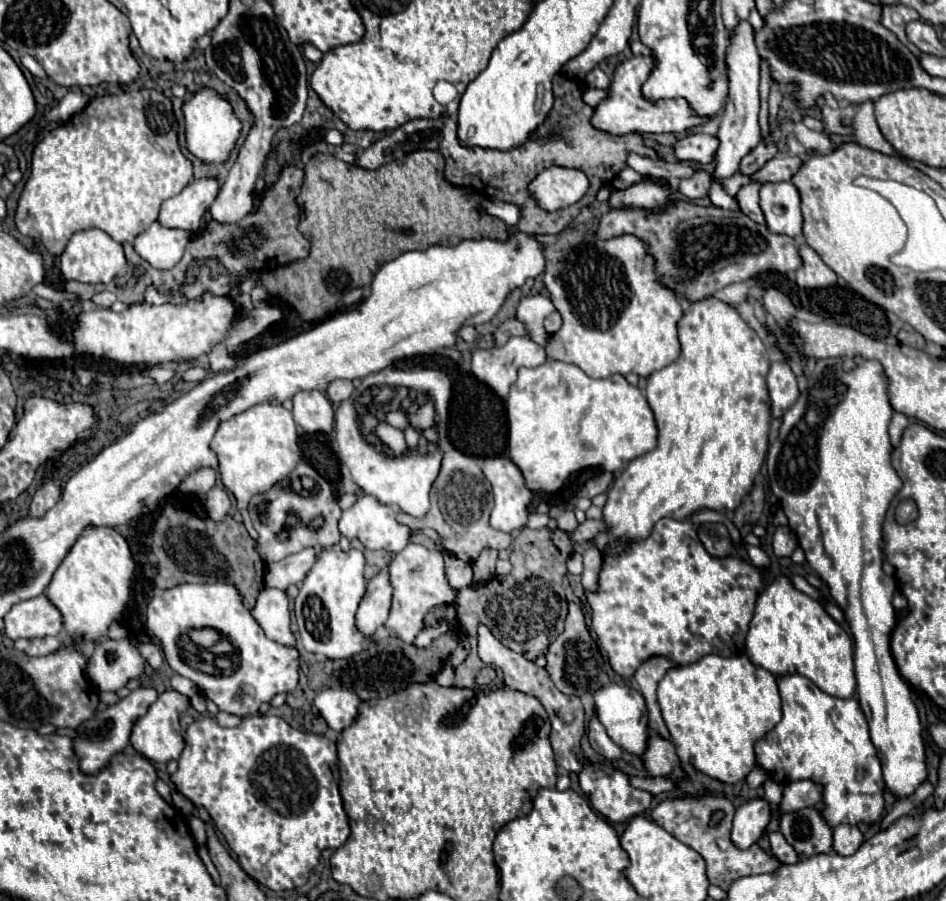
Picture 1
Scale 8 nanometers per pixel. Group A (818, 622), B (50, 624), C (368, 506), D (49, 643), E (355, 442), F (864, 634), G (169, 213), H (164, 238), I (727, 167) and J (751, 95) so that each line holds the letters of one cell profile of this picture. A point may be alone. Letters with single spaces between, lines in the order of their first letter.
A
B
C
D
E
F
G
H
I J

